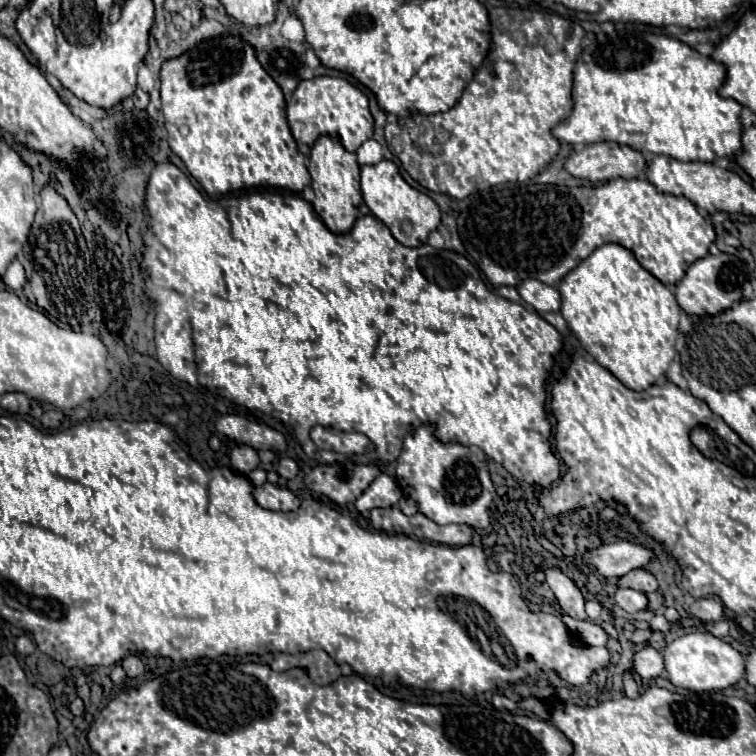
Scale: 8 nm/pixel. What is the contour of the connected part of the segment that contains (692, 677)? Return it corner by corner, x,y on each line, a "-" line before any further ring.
690,631
664,649
664,665
668,679
676,687
684,687
690,691
720,691
730,685
736,685
744,679
746,659
740,651
736,651
730,643
702,631

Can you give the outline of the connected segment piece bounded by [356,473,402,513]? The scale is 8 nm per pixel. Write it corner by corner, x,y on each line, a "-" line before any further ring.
382,473
372,481
372,485
362,493
362,497
358,497
356,509
364,513
374,507
392,507
398,503
400,497
402,497
402,491
398,489
396,481
390,475

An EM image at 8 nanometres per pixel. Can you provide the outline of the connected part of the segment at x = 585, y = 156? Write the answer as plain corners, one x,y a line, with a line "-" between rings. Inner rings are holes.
594,143
582,149
574,149
564,161
564,169
572,177
598,183
616,177
638,177
644,173
646,161
628,145
622,147
616,143

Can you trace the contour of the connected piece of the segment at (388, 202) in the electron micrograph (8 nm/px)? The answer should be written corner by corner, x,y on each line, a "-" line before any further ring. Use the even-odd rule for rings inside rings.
382,159
376,165
362,167
362,197
368,209
386,223
386,227
392,231
394,239
400,241
406,247
418,247
426,243
428,235
438,229
440,225
440,209
438,205
424,193
412,189
398,173
398,167
392,161

